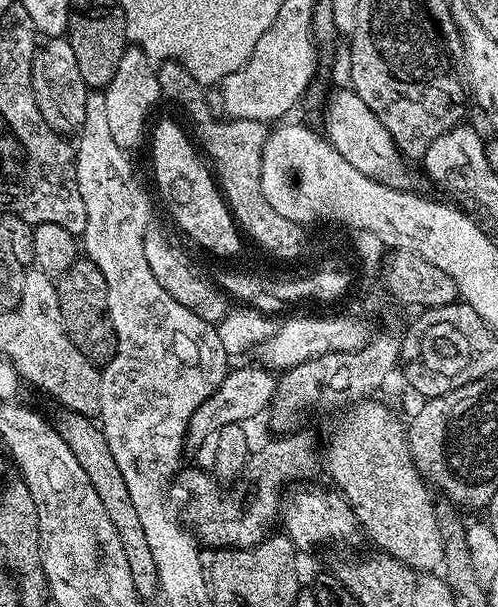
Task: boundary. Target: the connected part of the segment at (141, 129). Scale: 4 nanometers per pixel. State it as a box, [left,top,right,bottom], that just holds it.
[104,46,161,153]

